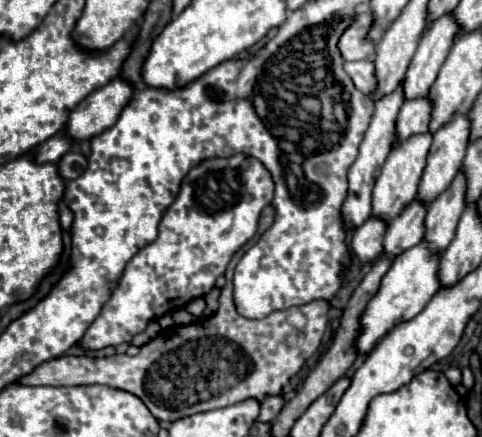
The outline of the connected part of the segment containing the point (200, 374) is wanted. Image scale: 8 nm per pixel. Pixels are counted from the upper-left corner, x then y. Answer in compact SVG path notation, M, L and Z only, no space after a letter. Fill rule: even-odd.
M268 205L262 209L260 221L258 221L258 231L256 231L254 239L231 258L225 271L226 284L222 287L220 299L218 299L218 311L212 317L202 319L202 321L194 321L190 325L178 325L178 327L170 327L170 329L160 331L152 341L148 341L146 345L140 347L140 353L136 357L130 357L130 355L92 357L88 353L62 355L58 359L50 359L50 361L44 361L42 365L34 367L32 373L28 373L26 377L20 377L16 383L18 385L86 385L86 383L88 385L90 383L110 385L110 387L124 389L124 391L138 395L148 405L148 409L152 411L152 415L158 421L176 421L176 419L182 419L182 417L188 417L188 415L194 415L200 411L236 405L246 399L256 399L262 403L264 397L268 397L268 395L280 395L284 385L302 369L302 365L320 347L324 329L328 325L330 305L328 305L328 301L316 299L316 301L310 301L302 307L294 307L306 317L304 327L300 327L300 329L296 329L290 323L290 309L274 311L264 321L250 321L250 319L236 313L236 307L232 303L234 270L247 247L250 247L272 225L272 219L274 219L274 209ZM288 337L292 337L292 347L288 347L288 343L286 343Z

